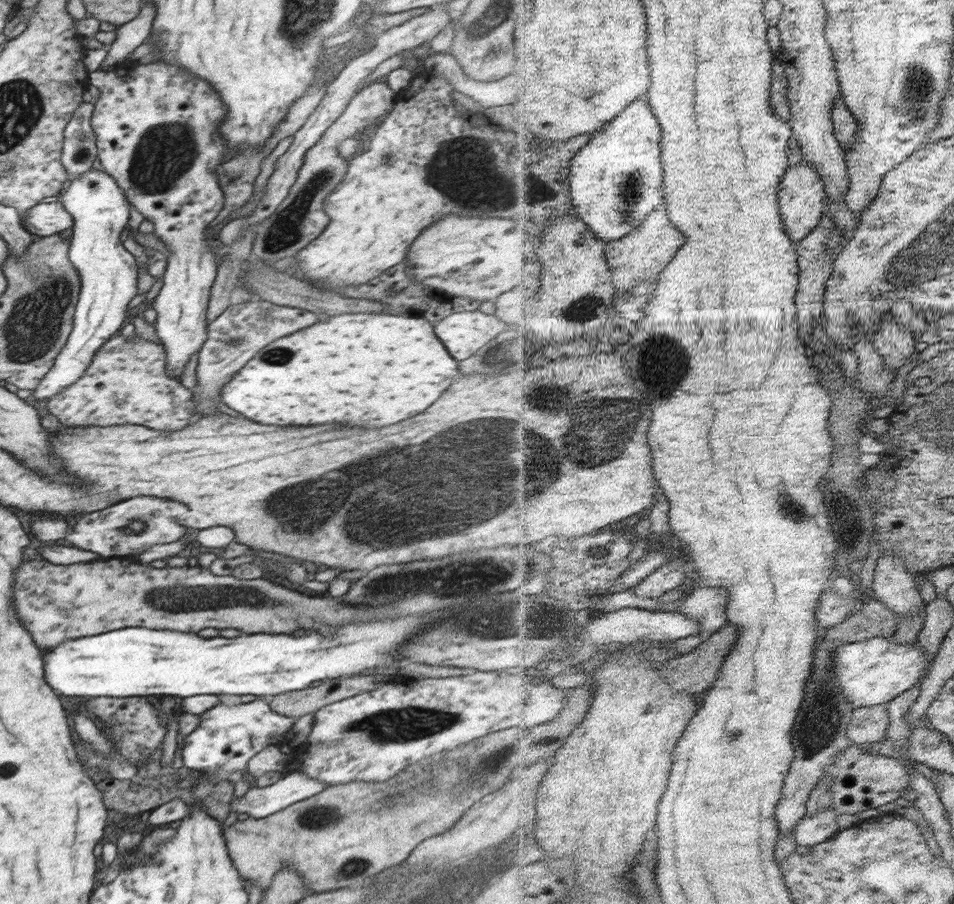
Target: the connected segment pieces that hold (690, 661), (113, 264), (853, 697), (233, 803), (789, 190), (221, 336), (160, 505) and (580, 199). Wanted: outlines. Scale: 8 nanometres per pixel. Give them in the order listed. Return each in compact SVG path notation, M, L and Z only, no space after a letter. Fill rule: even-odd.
M729 622L722 631L717 632L710 640L703 641L694 651L668 661L662 669L663 675L671 683L673 691L680 693L683 690L687 690L687 692L698 694L699 696L705 695L707 690L710 690L718 680L727 656L732 649L735 649L739 632L739 626Z
M91 168L88 172L71 180L64 187L61 202L74 218L74 226L71 228L72 239L70 240L70 249L68 249L68 258L80 275L80 293L75 306L73 327L68 340L62 347L62 352L56 356L52 368L50 368L44 375L44 378L38 383L38 386L33 390L33 395L38 400L49 400L55 394L61 394L65 388L74 384L87 371L88 365L94 359L99 348L122 328L122 324L126 320L128 304L137 295L138 291L137 261L120 241L120 234L122 234L126 225L130 224L130 204L127 202L127 198L121 188L116 184L116 181L104 171Z
M877 636L840 645L835 654L835 666L832 667L837 674L837 684L846 691L848 699L854 703L854 709L860 709L892 703L922 682L933 662L934 658L927 656L921 642L904 644L897 642L895 637Z
M294 771L278 775L278 780L270 786L260 788L252 785L244 797L232 796L227 804L229 811L261 819L276 814L295 802L310 798L328 786L325 782L308 778L302 771Z
M803 159L800 164L788 169L780 187L779 195L784 223L788 227L790 237L798 246L804 239L808 239L822 223L827 210L827 185L818 169L809 160Z
M260 300L246 301L230 305L220 316L217 316L207 326L207 339L198 353L198 366L196 367L196 384L193 391L194 416L200 414L216 414L218 406L216 402L221 400L221 390L224 385L238 372L246 362L250 362L264 346L272 344L272 340L278 340L282 336L294 334L302 328L308 328L320 318L312 312L299 308L286 308Z
M138 496L132 500L124 500L118 506L114 504L102 512L94 512L88 516L88 520L80 520L80 524L76 524L76 532L72 532L68 540L76 548L92 550L102 556L131 557L131 554L136 554L136 552L140 554L151 546L180 540L185 533L185 527L180 525L180 516L186 512L188 512L188 506L180 502ZM128 528L133 528L134 532L128 532Z
M647 98L638 99L616 118L612 126L596 136L573 160L571 168L575 213L598 238L615 243L640 229L644 221L663 206L664 162L662 162L662 124Z

